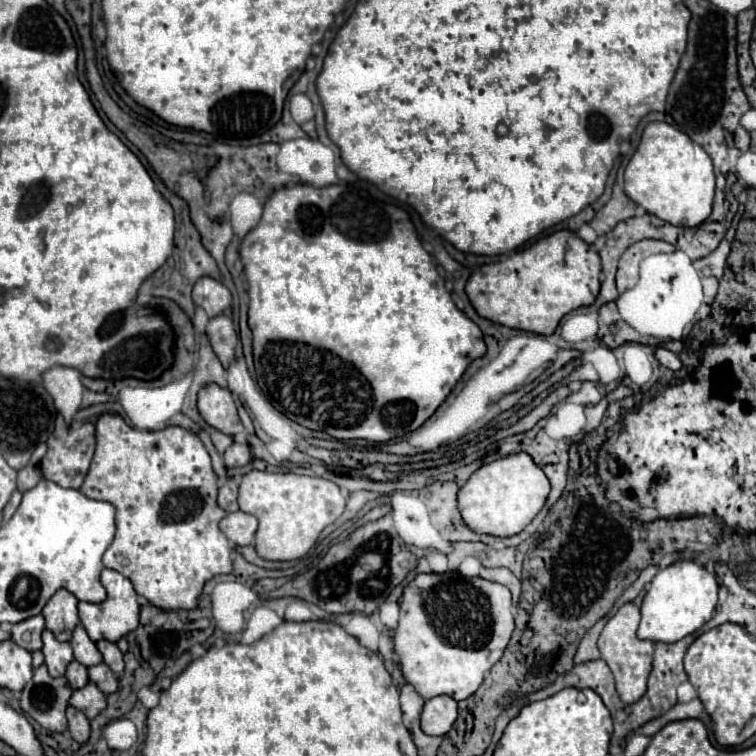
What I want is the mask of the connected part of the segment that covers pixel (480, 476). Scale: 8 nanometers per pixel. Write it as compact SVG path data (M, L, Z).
M515 453L497 459L477 469L469 481L459 489L457 501L463 521L477 533L489 533L497 537L511 537L521 533L541 511L549 497L547 475L535 465L529 453Z

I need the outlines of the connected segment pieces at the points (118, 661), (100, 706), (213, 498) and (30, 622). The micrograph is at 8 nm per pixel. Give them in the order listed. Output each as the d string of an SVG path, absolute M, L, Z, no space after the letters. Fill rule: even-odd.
M97 641L97 649L103 653L103 661L111 667L111 671L115 675L121 675L125 669L125 663L123 663L123 653L119 651L119 647L111 641Z
M87 683L83 689L77 689L73 693L73 697L69 699L69 705L83 711L87 719L95 719L107 707L107 699L95 683Z
M105 413L97 419L95 423L97 427L97 449L95 449L95 457L93 457L93 463L91 463L91 469L85 477L85 483L81 485L81 493L89 499L99 499L99 501L107 501L111 503L115 509L117 509L117 517L115 517L115 523L117 523L117 533L115 533L115 539L111 543L111 547L105 551L103 555L103 565L109 567L109 569L115 569L119 571L121 575L125 575L137 595L143 595L151 605L163 609L163 611L171 611L171 609L197 609L199 605L199 597L203 593L203 585L215 577L215 575L221 575L221 573L231 573L233 571L233 563L231 563L231 545L227 541L227 537L223 535L223 531L219 529L219 521L227 515L227 511L223 511L219 505L217 505L217 475L211 467L211 457L203 445L203 441L197 437L197 433L189 431L189 429L183 429L183 427L165 427L161 431L139 431L139 429L133 429L131 425L127 425L127 421L121 417L121 415L111 415L111 413Z
M35 615L29 617L27 621L15 623L11 629L11 639L27 651L39 651L43 649L43 639L41 639L43 629L45 629L45 617Z

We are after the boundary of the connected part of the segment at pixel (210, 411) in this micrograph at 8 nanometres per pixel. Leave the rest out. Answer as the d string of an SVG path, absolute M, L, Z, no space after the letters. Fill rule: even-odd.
M207 385L207 389L199 391L197 405L199 405L203 419L211 427L223 433L229 433L229 435L243 431L241 419L237 415L237 405L229 389L223 389L219 385Z

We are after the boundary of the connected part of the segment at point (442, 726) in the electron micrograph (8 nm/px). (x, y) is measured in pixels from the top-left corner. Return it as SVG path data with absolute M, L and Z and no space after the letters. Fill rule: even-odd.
M447 695L425 701L421 713L421 729L427 735L447 735L457 721L457 701Z

